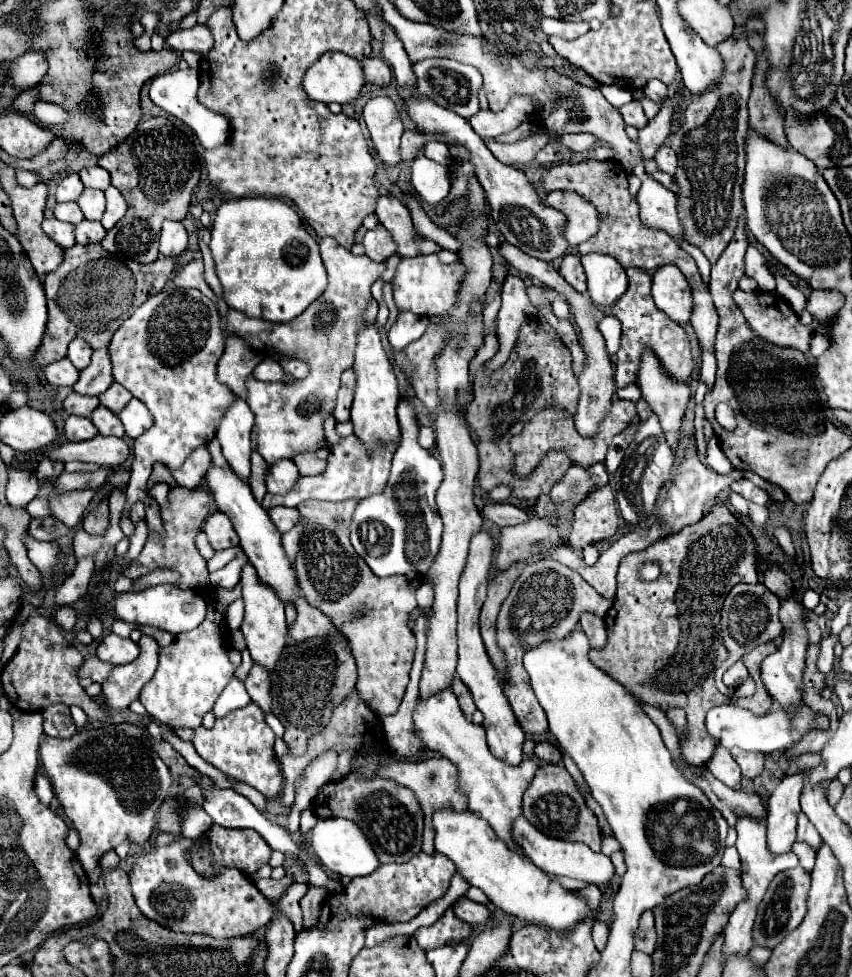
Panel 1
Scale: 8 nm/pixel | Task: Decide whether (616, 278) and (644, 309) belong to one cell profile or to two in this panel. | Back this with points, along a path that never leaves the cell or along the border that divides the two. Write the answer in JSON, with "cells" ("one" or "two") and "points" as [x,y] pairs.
{"cells":"two","points":[[607,310],[612,308],[616,301],[628,290],[629,279],[626,269]]}

